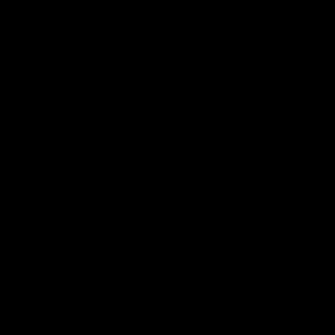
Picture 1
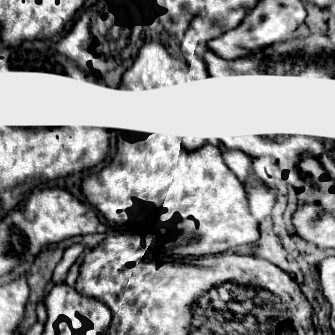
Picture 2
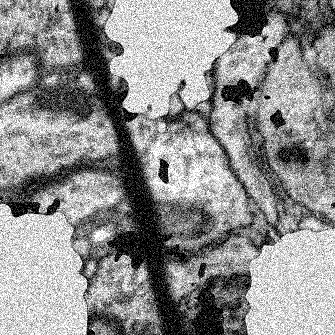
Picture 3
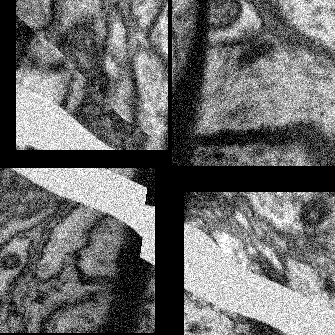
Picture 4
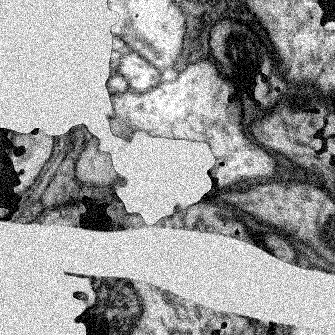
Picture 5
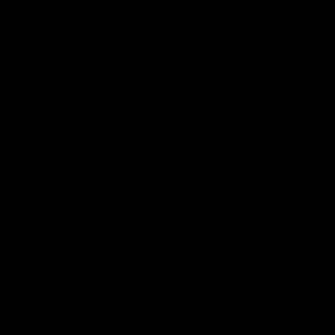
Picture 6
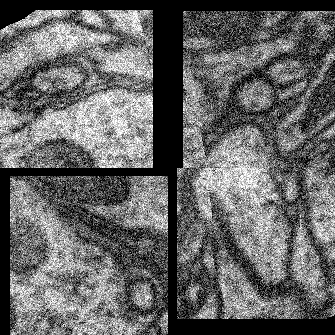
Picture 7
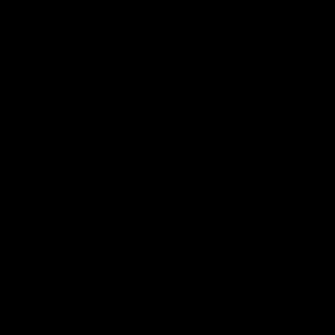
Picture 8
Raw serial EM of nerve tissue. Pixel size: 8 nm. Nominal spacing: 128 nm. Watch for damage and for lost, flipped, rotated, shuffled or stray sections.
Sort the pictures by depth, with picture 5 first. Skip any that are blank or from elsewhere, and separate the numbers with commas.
5, 2, 3, 4, 7

